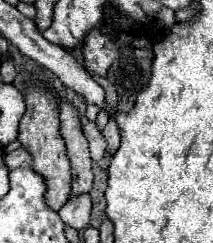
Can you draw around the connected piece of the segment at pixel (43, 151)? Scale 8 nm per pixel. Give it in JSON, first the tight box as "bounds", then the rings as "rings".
{"bounds":[18,88,72,210],"rings":[[[28,88],[26,92],[26,114],[20,120],[20,134],[18,140],[24,148],[30,150],[34,158],[34,172],[38,172],[46,180],[46,202],[52,210],[60,210],[68,196],[72,186],[72,174],[70,174],[70,162],[66,158],[66,144],[60,134],[60,120],[58,120],[58,100],[52,94],[52,90],[44,88]]]}

